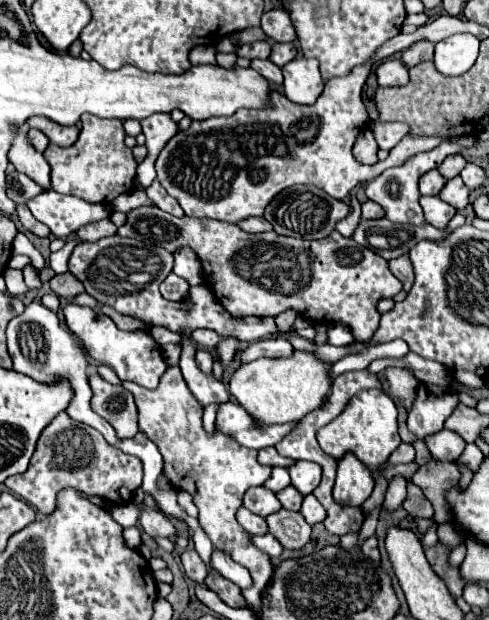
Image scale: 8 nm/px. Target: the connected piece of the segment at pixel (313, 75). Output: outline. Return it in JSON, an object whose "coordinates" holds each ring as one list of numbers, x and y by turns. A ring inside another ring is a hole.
{"coordinates":[[293,59,283,67,283,93,299,105,313,105,323,91,319,63,315,59]]}

